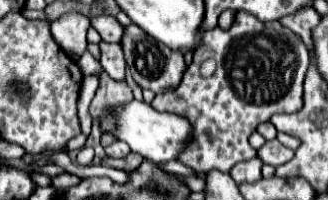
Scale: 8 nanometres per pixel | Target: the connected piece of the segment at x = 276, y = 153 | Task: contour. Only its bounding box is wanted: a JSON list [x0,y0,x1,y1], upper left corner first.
[259,139,295,167]

